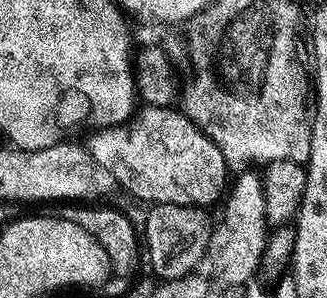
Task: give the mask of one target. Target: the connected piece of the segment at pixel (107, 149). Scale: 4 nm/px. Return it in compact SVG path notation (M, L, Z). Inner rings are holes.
M145 105L141 110L138 108L124 123L110 124L93 131L87 140L87 148L99 167L107 167L107 171L111 171L120 188L122 185L131 196L153 205L179 203L209 207L212 201L220 202L227 189L227 166L223 153L215 143L211 143L211 139L207 139L207 135L203 135L203 131L199 131L199 127L195 127L195 123L173 107Z

